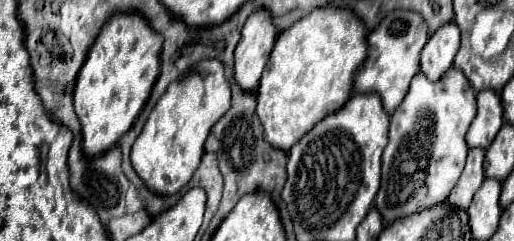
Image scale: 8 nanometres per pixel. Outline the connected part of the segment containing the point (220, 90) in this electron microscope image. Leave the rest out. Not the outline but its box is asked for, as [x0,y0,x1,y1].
[131,60,231,196]

